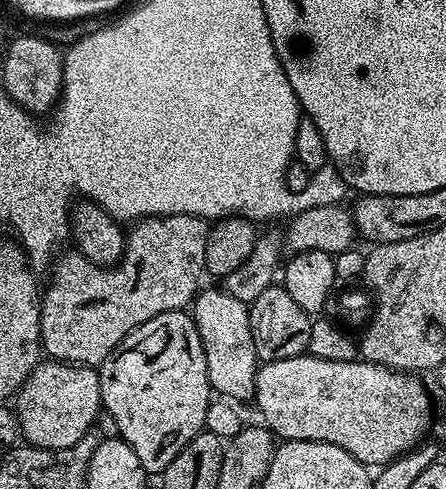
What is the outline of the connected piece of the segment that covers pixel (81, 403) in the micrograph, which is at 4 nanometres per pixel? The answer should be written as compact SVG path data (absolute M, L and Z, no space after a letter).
M39 362L16 396L22 439L29 446L43 447L49 451L76 445L76 441L80 441L80 437L84 437L97 424L103 409L97 370L76 363Z

